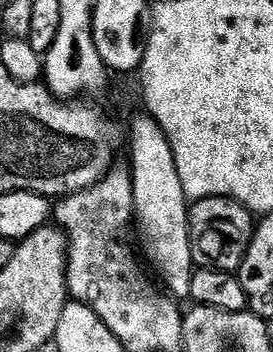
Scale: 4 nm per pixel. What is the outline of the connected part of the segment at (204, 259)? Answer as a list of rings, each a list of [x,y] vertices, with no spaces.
[[[205,197],[190,205],[190,246],[201,268],[237,274],[250,250],[256,228],[255,214],[230,197]]]

